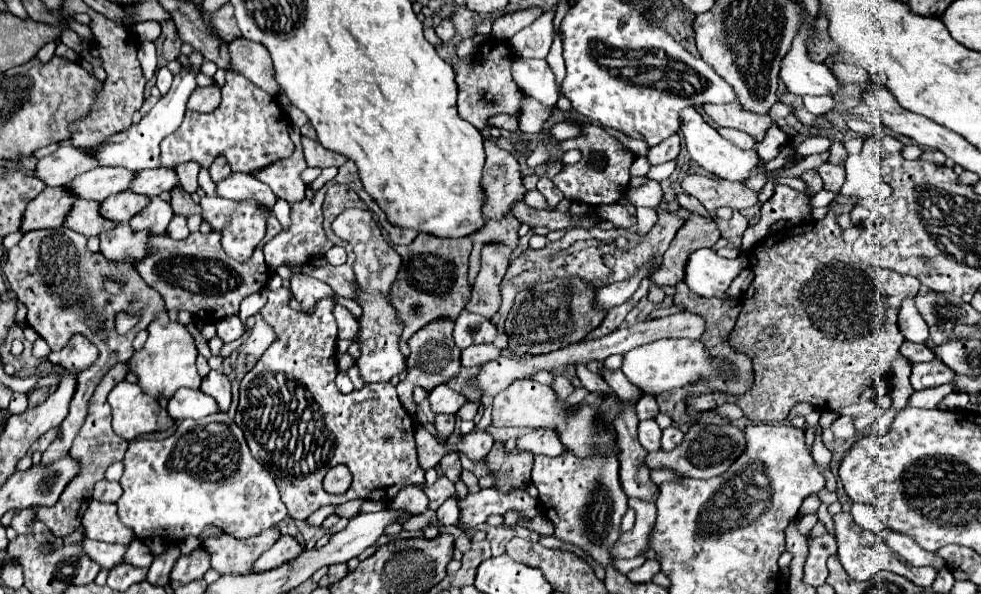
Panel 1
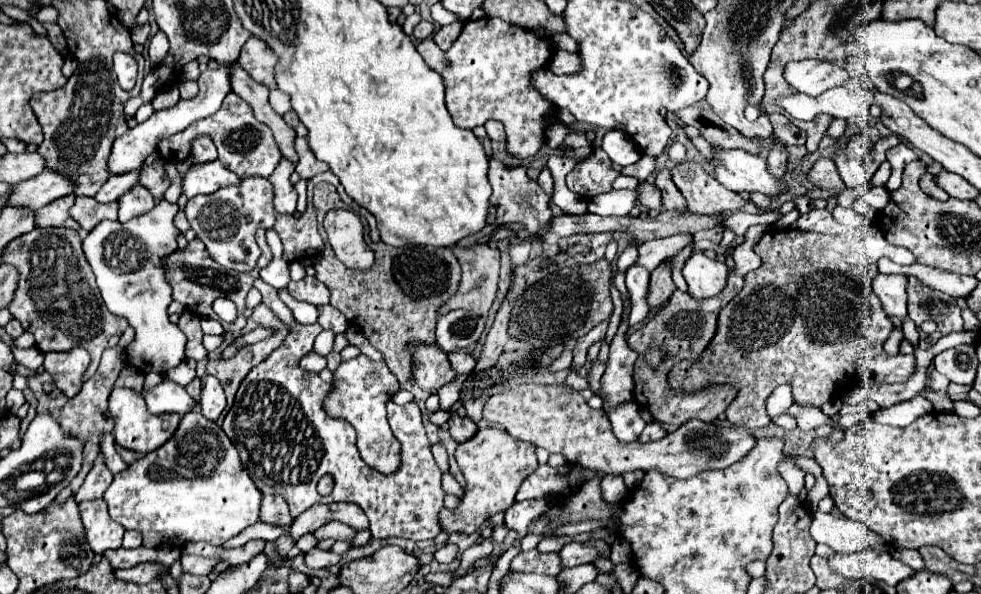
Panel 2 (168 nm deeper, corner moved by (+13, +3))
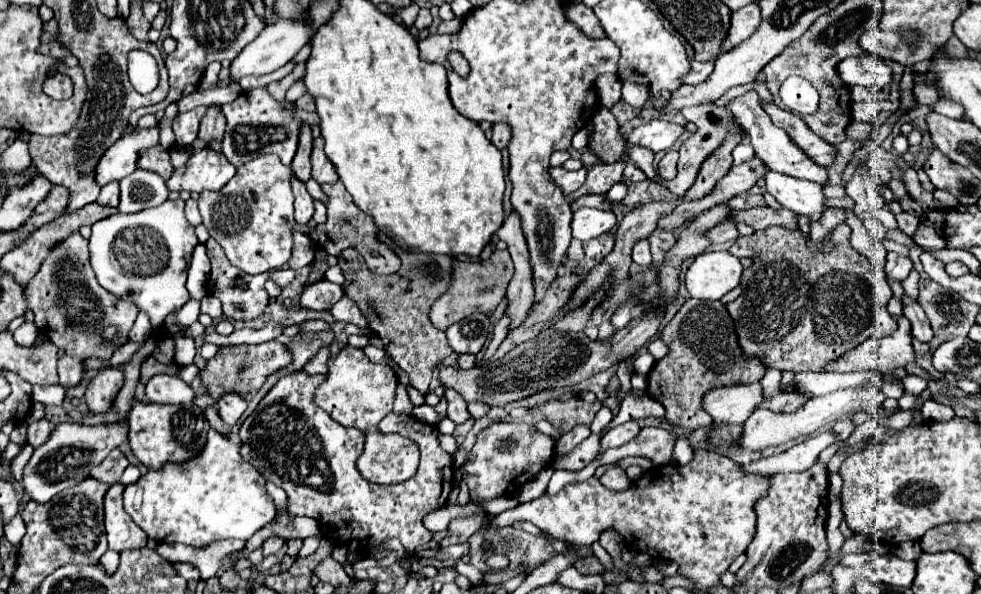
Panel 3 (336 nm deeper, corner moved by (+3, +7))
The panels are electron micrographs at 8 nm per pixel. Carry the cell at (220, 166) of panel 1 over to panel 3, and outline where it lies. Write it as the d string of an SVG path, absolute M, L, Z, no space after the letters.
M212 105L212 109L208 109L208 113L204 115L202 123L200 123L200 133L198 137L208 145L212 143L212 139L216 141L222 141L224 137L224 115L218 111L218 105Z

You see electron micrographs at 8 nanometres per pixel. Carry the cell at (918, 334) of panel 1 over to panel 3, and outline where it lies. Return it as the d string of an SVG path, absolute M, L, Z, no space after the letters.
M888 253L888 261L886 261L886 275L896 279L896 281L904 281L908 277L912 269L912 261L910 257L902 257L898 253Z

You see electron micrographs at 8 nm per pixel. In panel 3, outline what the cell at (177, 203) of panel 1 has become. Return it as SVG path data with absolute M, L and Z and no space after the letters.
M152 147L152 149L144 151L138 159L138 167L158 173L164 179L170 179L172 171L174 171L174 167L170 163L170 151L164 147Z

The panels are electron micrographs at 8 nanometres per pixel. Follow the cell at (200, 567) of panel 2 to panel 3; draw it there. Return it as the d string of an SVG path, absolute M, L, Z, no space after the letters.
M266 483L266 491L270 493L270 497L274 499L274 505L276 505L276 519L272 523L268 523L268 527L262 527L260 533L256 533L256 537L252 537L244 549L240 551L234 551L230 555L226 555L222 559L222 567L224 569L226 565L238 561L238 559L246 559L252 551L256 551L264 539L268 539L270 535L278 535L282 537L284 541L290 541L290 539L306 539L306 537L322 537L320 535L320 525L314 523L314 519L308 519L308 517L298 517L298 515L290 515L288 513L288 495L286 491L282 491L280 487L276 487L274 483Z

